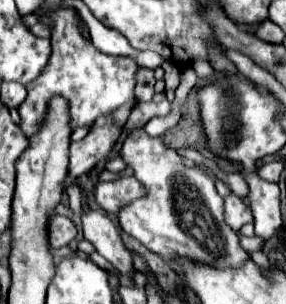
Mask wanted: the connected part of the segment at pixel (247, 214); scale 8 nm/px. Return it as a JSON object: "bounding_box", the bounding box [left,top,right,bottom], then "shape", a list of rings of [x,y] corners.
{"bounding_box":[225,195,253,231],"shape":[[[227,195],[225,197],[225,223],[231,227],[231,229],[235,229],[235,231],[239,231],[245,223],[249,223],[249,221],[253,221],[253,215],[251,215],[251,211],[243,205],[243,201],[237,197],[237,195]]]}

